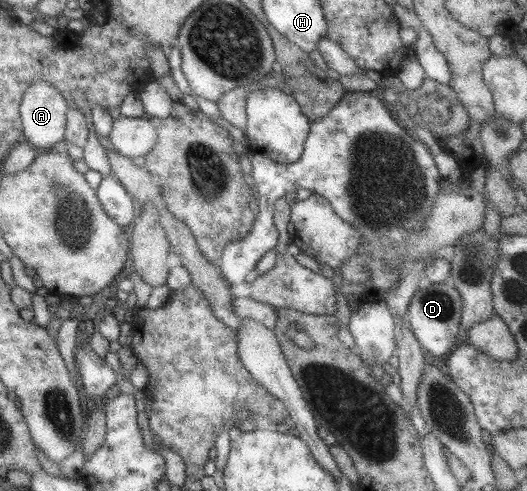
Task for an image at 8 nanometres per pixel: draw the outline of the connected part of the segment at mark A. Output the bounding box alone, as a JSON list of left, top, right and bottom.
[18,82,67,152]

